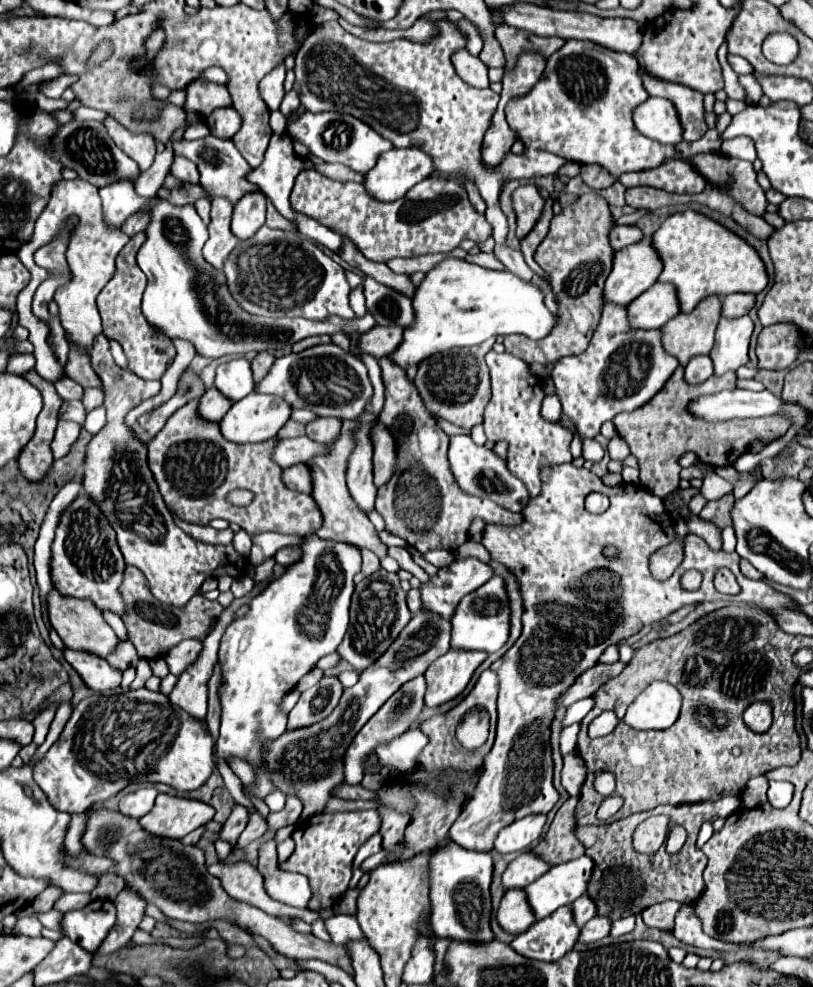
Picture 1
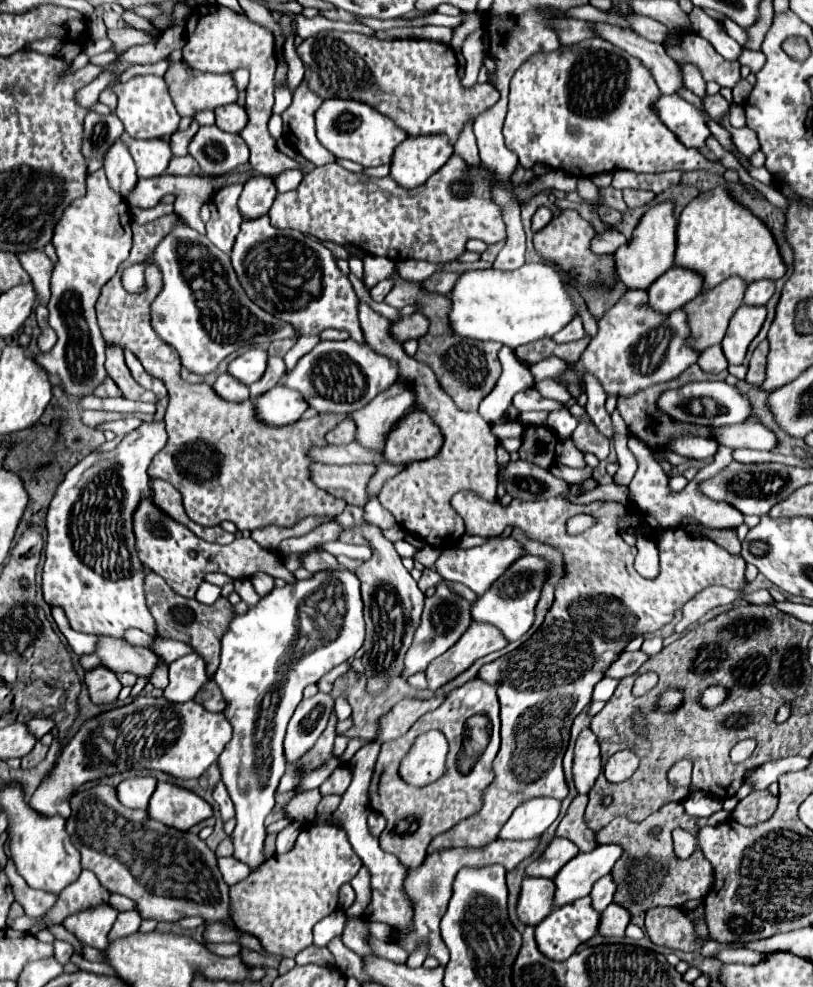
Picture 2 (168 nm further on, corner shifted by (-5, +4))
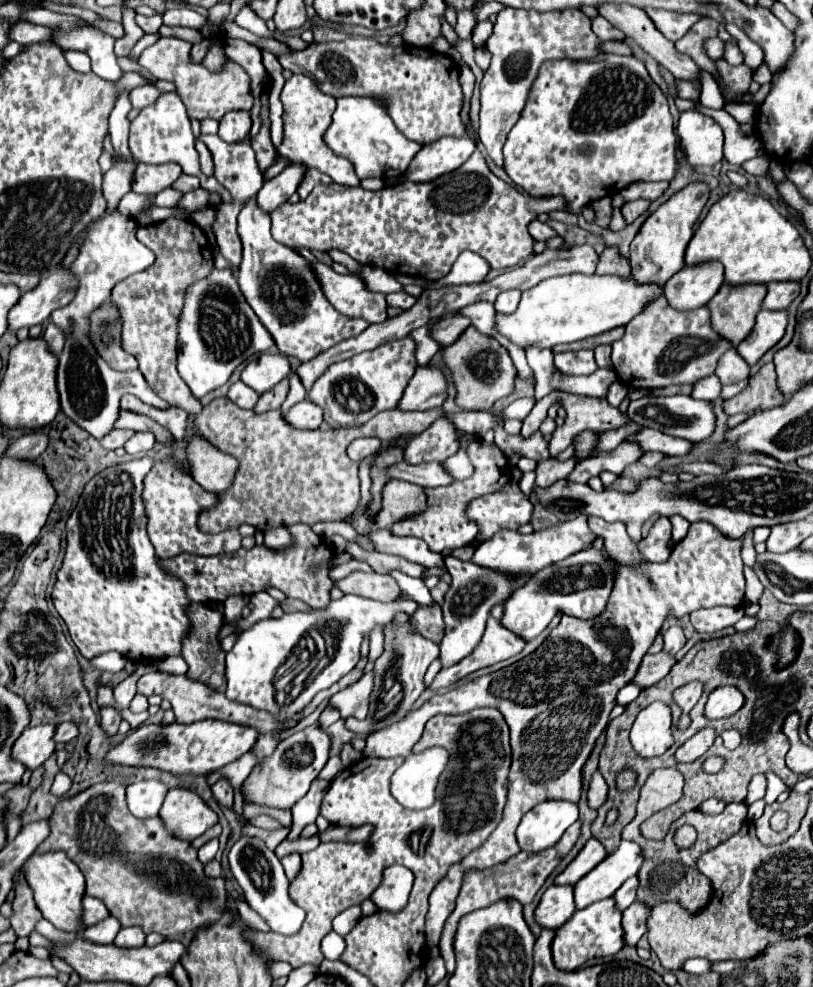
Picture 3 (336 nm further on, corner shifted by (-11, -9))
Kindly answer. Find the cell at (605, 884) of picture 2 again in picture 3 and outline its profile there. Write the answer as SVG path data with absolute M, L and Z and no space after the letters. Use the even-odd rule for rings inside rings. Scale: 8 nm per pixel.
M632 876L632 878L628 878L628 880L614 892L612 898L616 900L616 908L618 908L618 910L628 908L628 906L636 900L636 888L638 888L638 878Z

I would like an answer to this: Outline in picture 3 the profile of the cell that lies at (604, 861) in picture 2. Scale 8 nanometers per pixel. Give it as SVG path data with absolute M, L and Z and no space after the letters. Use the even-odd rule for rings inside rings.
M622 840L614 854L608 854L594 870L590 870L580 882L574 884L574 902L576 910L582 910L598 900L606 900L624 884L628 878L636 876L644 862L642 850Z

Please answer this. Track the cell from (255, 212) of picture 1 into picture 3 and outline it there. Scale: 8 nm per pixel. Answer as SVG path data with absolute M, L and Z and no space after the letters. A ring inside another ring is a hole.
M290 164L284 172L280 172L276 178L266 180L260 192L256 194L256 202L262 212L270 214L274 212L280 204L284 204L298 188L302 176L304 176L304 166L302 164Z

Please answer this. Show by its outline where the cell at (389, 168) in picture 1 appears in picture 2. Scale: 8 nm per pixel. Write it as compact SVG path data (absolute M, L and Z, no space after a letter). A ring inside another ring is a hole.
M442 133L406 137L394 151L390 165L390 177L406 187L414 189L434 175L454 153L450 139Z

